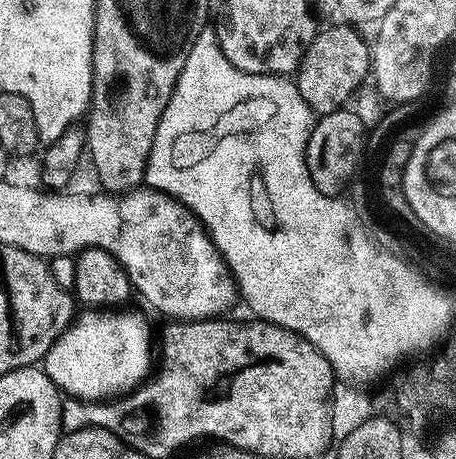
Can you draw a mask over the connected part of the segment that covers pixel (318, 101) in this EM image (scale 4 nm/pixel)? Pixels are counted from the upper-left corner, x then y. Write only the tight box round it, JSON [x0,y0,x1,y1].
[294,24,372,115]

